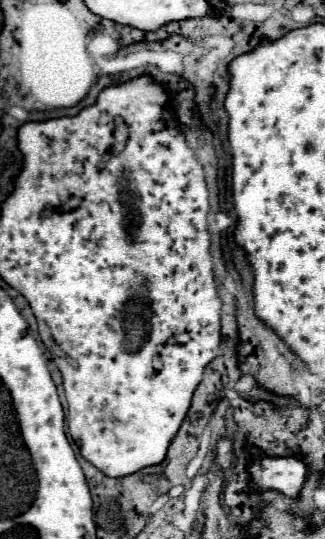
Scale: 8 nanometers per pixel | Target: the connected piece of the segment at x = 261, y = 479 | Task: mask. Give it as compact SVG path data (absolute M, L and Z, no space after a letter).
M248 446L248 454L252 454L252 466L248 466L248 474L252 474L252 486L250 494L260 494L268 490L276 490L284 496L298 498L304 482L306 482L306 472L308 468L300 464L304 458L272 458L264 450L252 450Z

